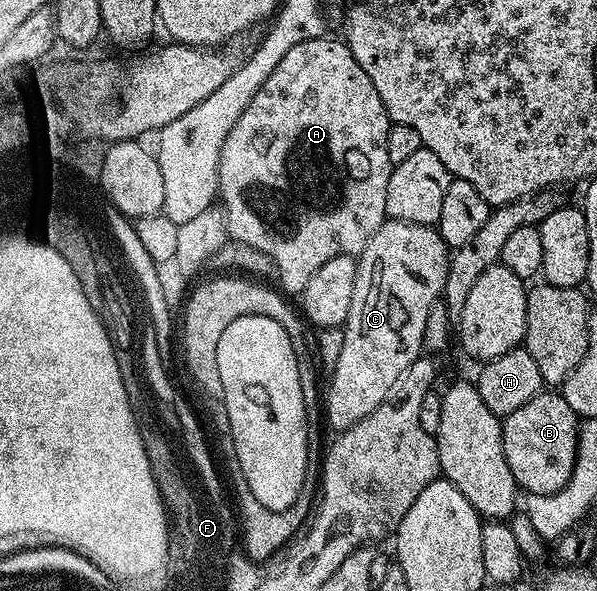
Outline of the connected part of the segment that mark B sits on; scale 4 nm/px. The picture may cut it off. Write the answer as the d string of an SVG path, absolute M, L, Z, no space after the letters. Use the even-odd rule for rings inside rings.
M543 390L520 410L502 420L502 445L508 470L523 493L556 494L572 476L578 453L578 426L580 417L568 406L558 390Z

